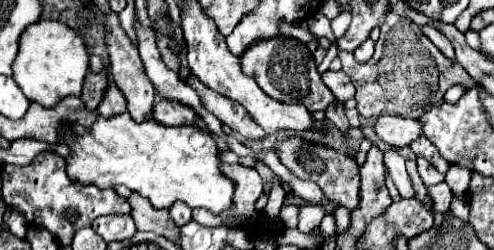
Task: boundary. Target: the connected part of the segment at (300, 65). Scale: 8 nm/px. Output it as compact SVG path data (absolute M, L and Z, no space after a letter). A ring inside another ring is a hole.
M279 37L275 41L263 41L263 45L253 45L247 53L243 53L241 67L245 75L253 77L257 85L279 103L299 103L309 111L325 111L327 105L335 101L333 93L321 81L309 49L297 41Z

